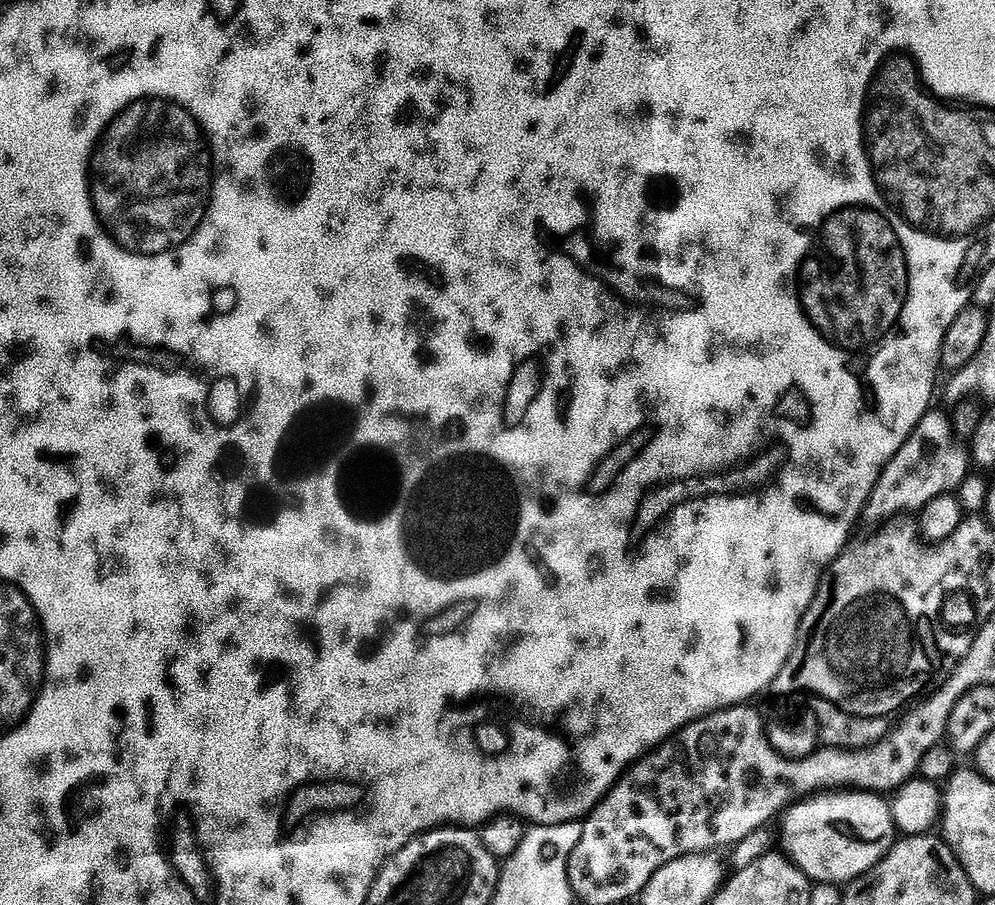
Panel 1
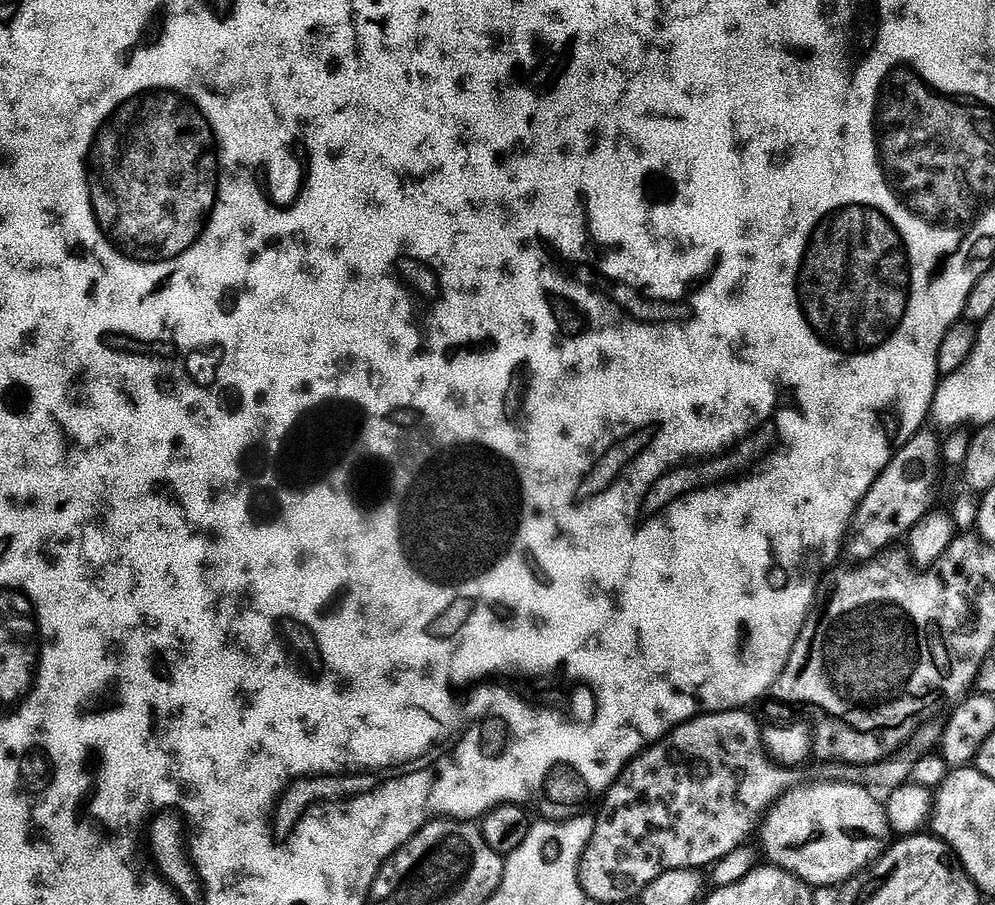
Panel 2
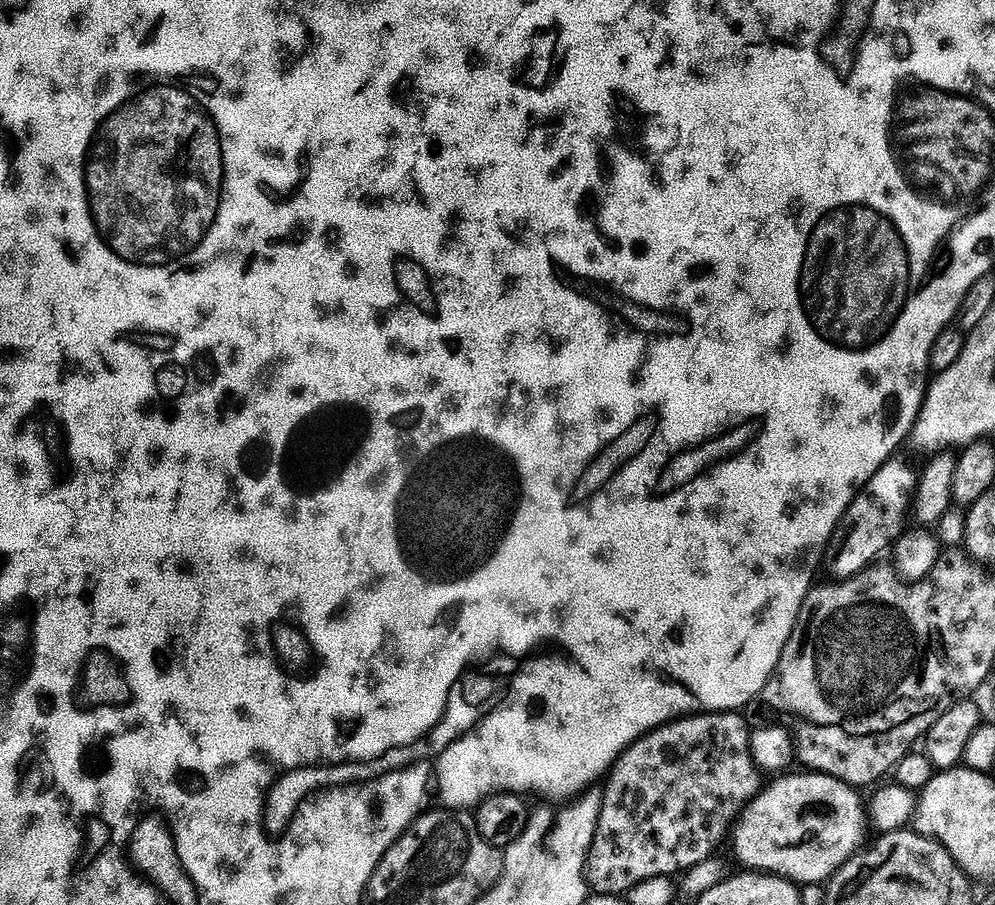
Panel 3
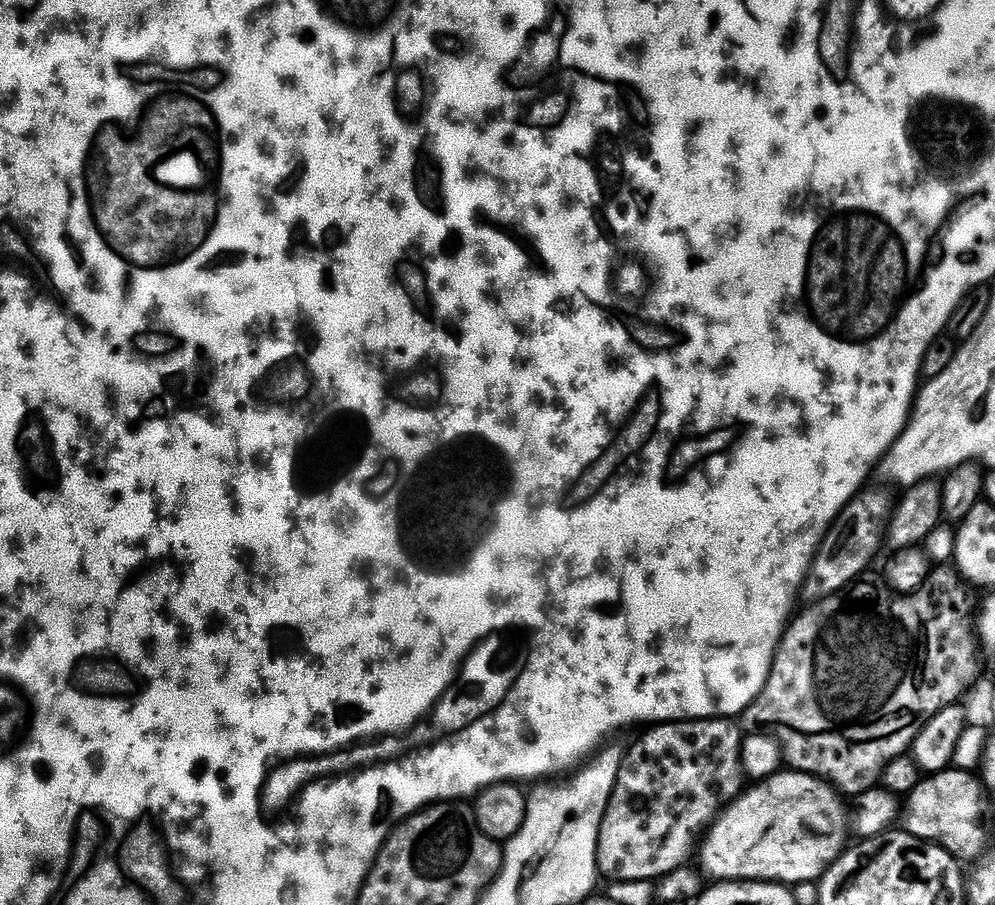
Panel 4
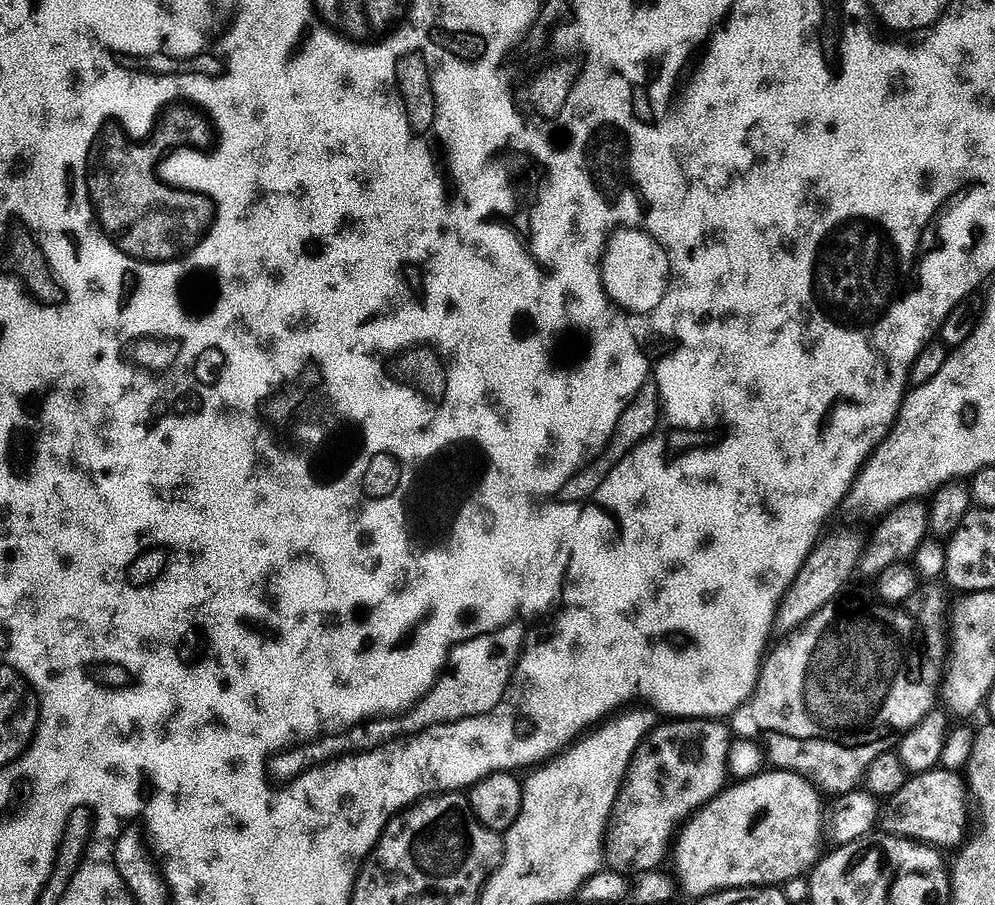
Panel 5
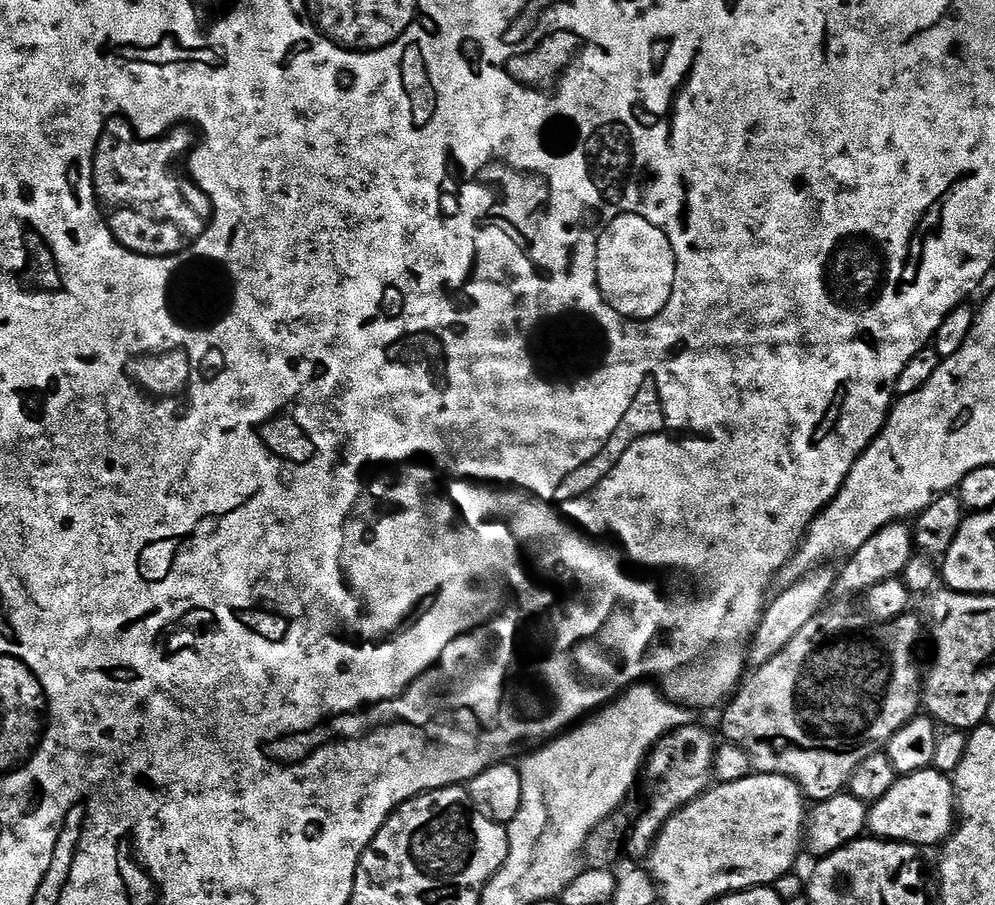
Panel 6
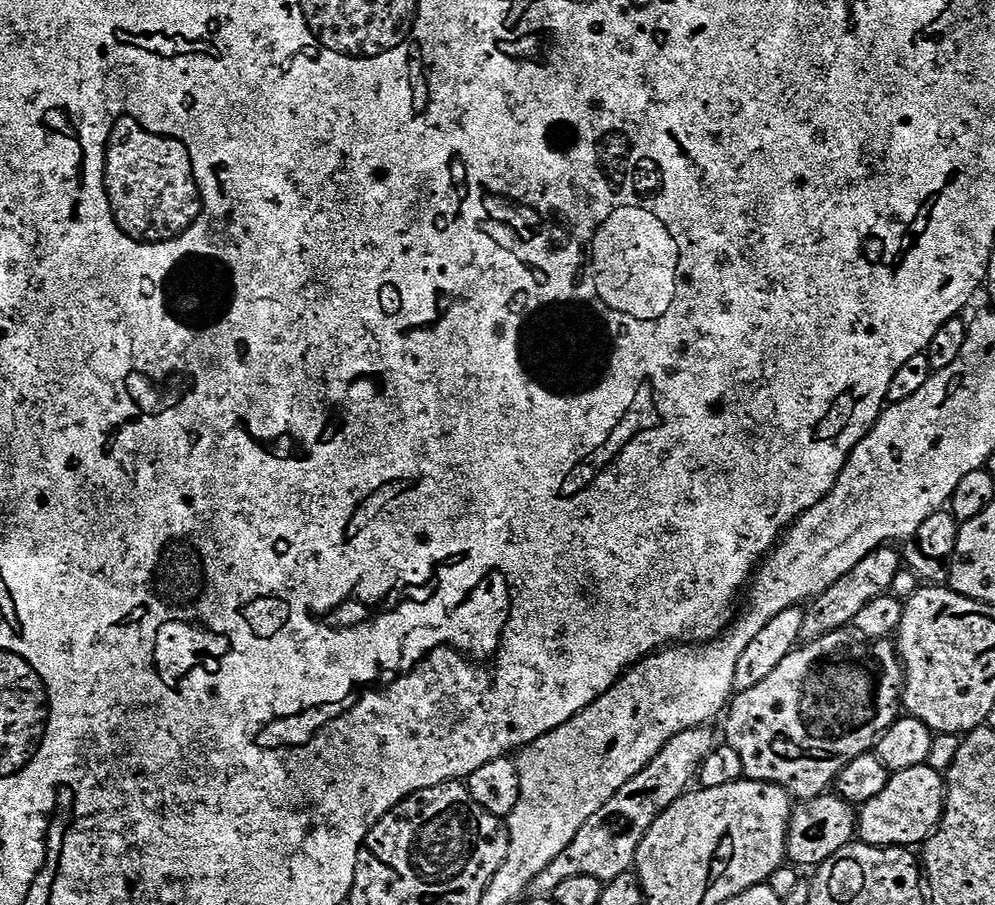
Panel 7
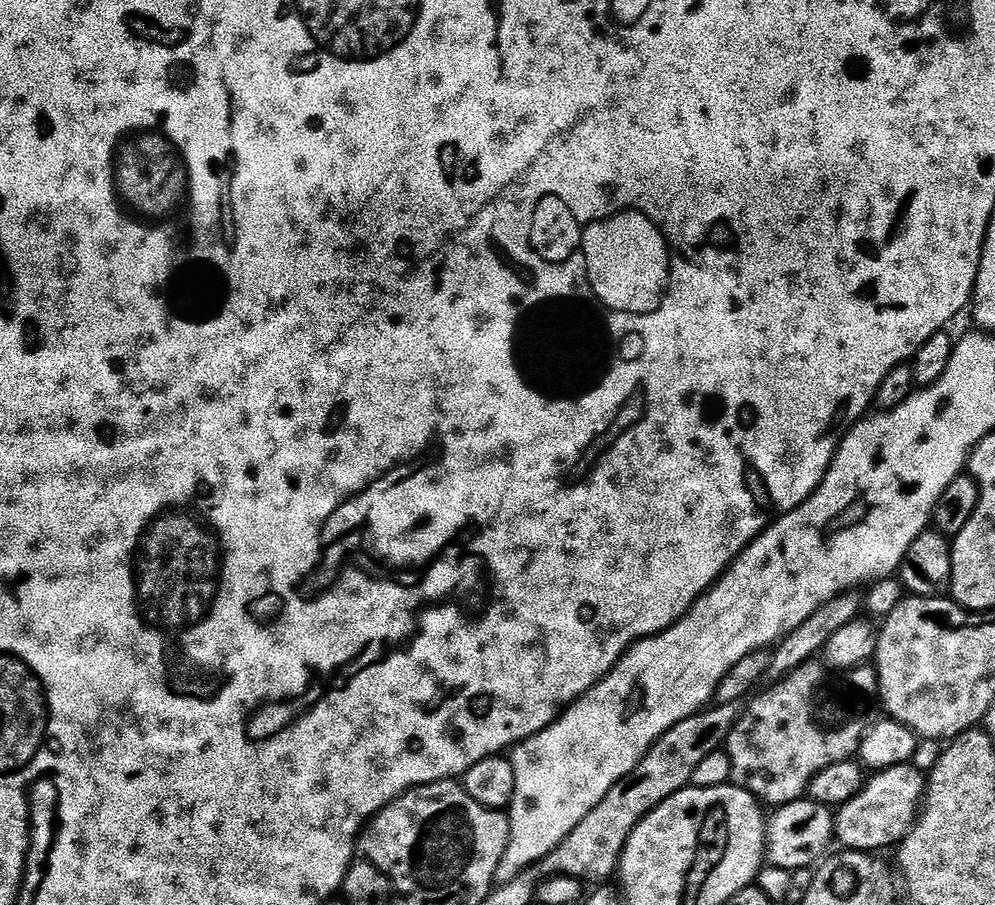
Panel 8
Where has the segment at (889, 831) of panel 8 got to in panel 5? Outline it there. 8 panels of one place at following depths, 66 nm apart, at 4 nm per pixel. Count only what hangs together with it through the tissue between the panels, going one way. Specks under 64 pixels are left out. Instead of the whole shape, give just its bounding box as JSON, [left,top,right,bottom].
[894,770,966,850]

